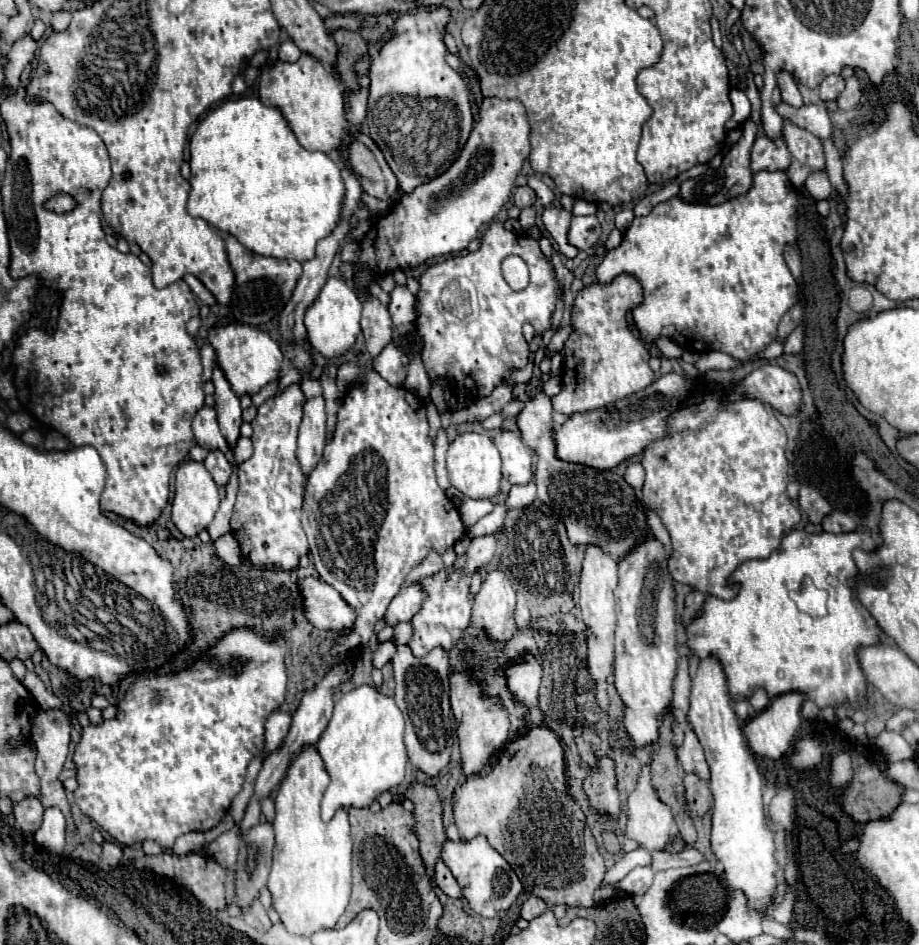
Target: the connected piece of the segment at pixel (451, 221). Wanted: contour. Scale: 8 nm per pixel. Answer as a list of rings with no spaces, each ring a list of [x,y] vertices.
[[[484,99],[480,109],[480,121],[474,125],[458,161],[438,179],[432,179],[416,187],[414,193],[404,195],[386,217],[374,223],[374,227],[360,241],[360,265],[368,267],[374,273],[390,273],[398,267],[416,267],[418,263],[424,263],[428,259],[464,251],[466,245],[478,237],[480,227],[490,223],[498,215],[502,205],[510,199],[514,179],[530,153],[528,135],[530,127],[526,119],[526,109],[520,101]]]

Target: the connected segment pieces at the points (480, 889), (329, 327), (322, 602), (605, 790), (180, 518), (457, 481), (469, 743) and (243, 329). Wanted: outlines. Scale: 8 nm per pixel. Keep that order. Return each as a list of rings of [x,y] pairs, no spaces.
[[[482,835],[470,841],[446,841],[442,849],[442,861],[448,865],[454,879],[462,887],[464,899],[482,917],[496,917],[500,911],[508,911],[522,891],[522,883],[516,877],[514,869],[494,847],[490,847],[490,843]]]
[[[328,277],[320,295],[308,307],[304,317],[310,345],[324,357],[336,357],[338,353],[348,351],[360,333],[360,311],[362,303],[356,297],[354,287],[350,287],[350,283],[344,277]]]
[[[302,577],[298,579],[298,589],[302,591],[302,609],[306,611],[306,619],[316,629],[330,629],[330,631],[340,631],[340,629],[350,629],[354,623],[354,609],[348,607],[348,603],[340,597],[336,589],[332,589],[328,583],[316,577]]]
[[[600,759],[596,771],[584,781],[584,791],[600,815],[618,815],[620,799],[610,759]]]
[[[186,461],[176,471],[176,483],[174,483],[174,501],[172,501],[172,521],[178,527],[178,531],[186,537],[196,537],[202,529],[206,529],[220,505],[218,487],[212,479],[212,475],[206,471],[202,463]]]
[[[462,433],[458,435],[446,453],[446,467],[452,487],[470,499],[492,499],[500,493],[500,453],[494,447],[492,439],[482,433]]]
[[[450,675],[450,705],[458,725],[460,739],[460,763],[462,777],[468,779],[478,775],[490,757],[506,743],[508,739],[508,713],[500,709],[498,699],[486,699],[480,693],[480,685],[470,681],[468,675]]]
[[[224,325],[214,327],[208,333],[208,343],[216,351],[216,365],[222,367],[222,373],[226,375],[228,383],[232,385],[232,391],[242,395],[256,395],[266,383],[276,379],[280,375],[284,355],[280,351],[280,345],[276,339],[272,339],[266,331],[250,325]]]

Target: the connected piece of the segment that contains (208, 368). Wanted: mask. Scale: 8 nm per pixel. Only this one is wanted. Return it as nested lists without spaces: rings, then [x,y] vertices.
[[[204,345],[200,349],[200,355],[202,355],[202,367],[204,367],[202,379],[204,381],[210,381],[212,373],[214,373],[214,353],[212,353],[212,349],[208,349],[208,345]]]

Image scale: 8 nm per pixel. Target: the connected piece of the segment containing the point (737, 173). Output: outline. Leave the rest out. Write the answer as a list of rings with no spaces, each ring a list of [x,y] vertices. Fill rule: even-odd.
[[[746,119],[746,123],[742,125],[742,137],[740,137],[738,143],[728,151],[728,155],[724,157],[722,165],[720,165],[708,179],[702,179],[702,175],[700,175],[700,177],[694,177],[694,179],[688,179],[688,181],[682,183],[682,187],[680,187],[682,199],[686,199],[686,201],[690,201],[690,203],[718,205],[718,203],[724,203],[724,201],[736,197],[738,193],[750,191],[750,187],[752,187],[750,153],[752,153],[752,145],[754,145],[756,133],[758,133],[758,125],[756,125],[752,119]]]

